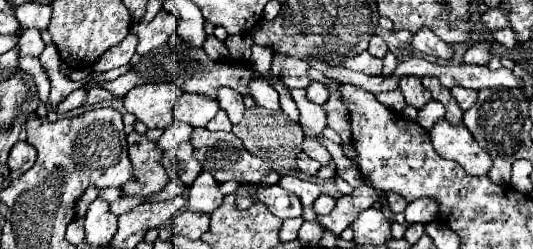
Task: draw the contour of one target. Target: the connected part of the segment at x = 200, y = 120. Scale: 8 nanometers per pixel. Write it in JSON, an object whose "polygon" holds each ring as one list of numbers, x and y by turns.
{"polygon":[[182,93,174,105,174,119,184,121,192,127,206,127,206,123,216,115,218,109,218,101,206,99,202,95]]}

